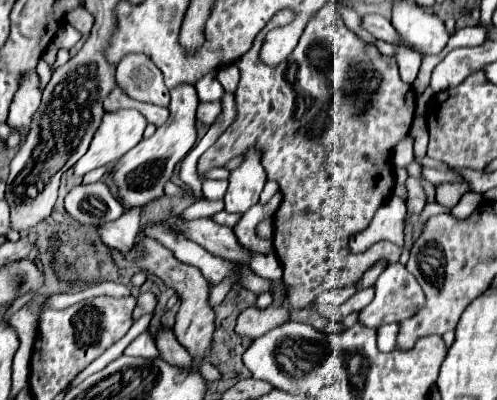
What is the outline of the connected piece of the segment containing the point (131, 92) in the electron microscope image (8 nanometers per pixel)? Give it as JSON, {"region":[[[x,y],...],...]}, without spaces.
{"region":[[[126,55],[116,67],[116,85],[124,85],[128,97],[136,97],[144,103],[168,105],[168,87],[162,81],[160,69],[146,55]]]}

